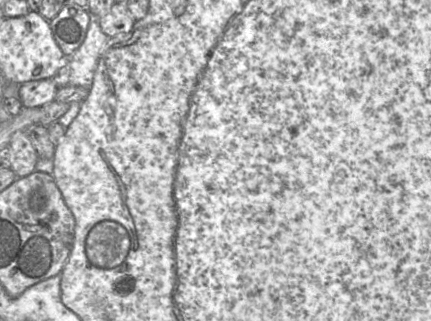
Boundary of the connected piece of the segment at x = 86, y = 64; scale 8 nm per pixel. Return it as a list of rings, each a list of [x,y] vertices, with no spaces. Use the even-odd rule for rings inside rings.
[[[91,16],[86,38],[78,52],[69,59],[70,83],[83,88],[91,87],[98,61],[111,40]]]

